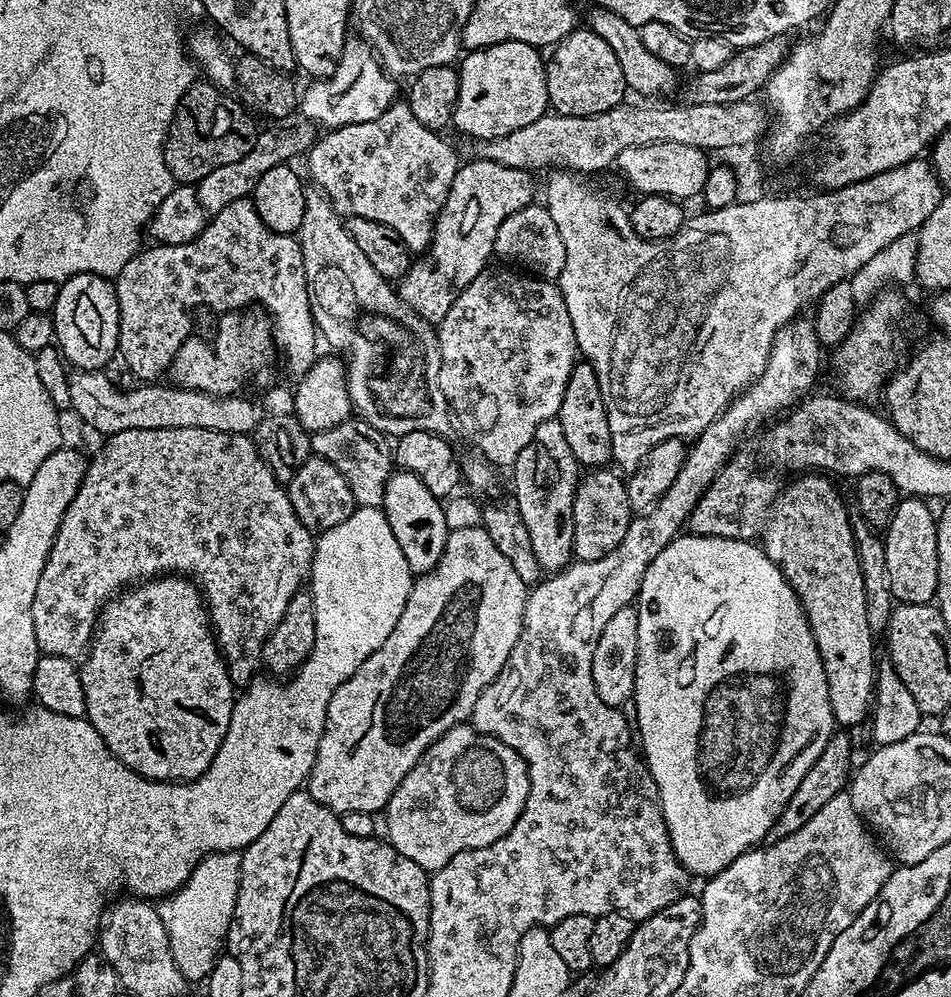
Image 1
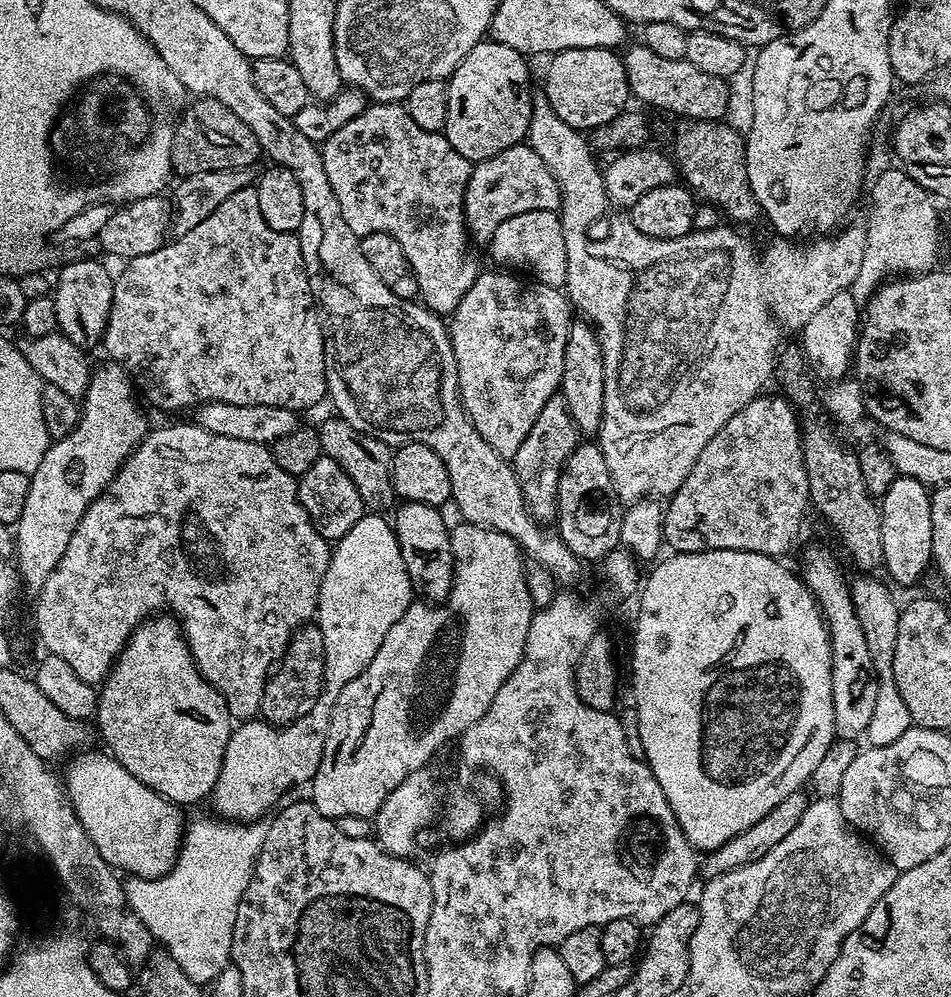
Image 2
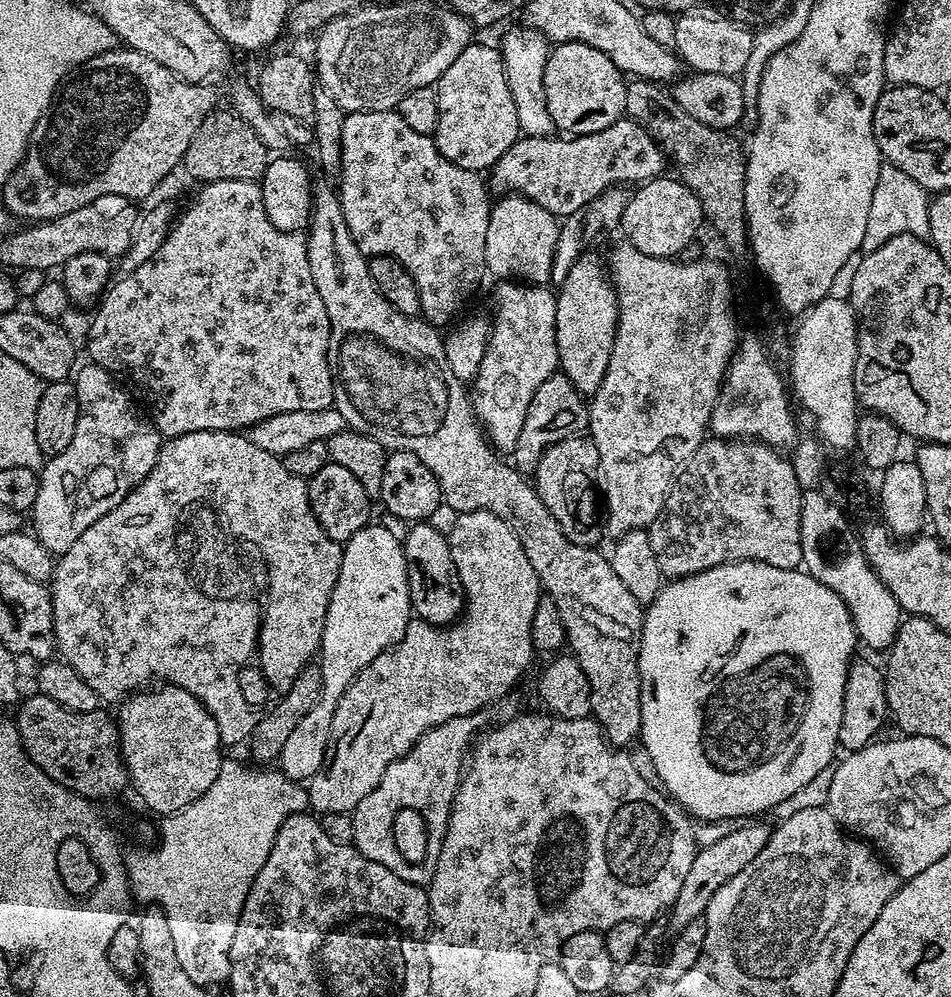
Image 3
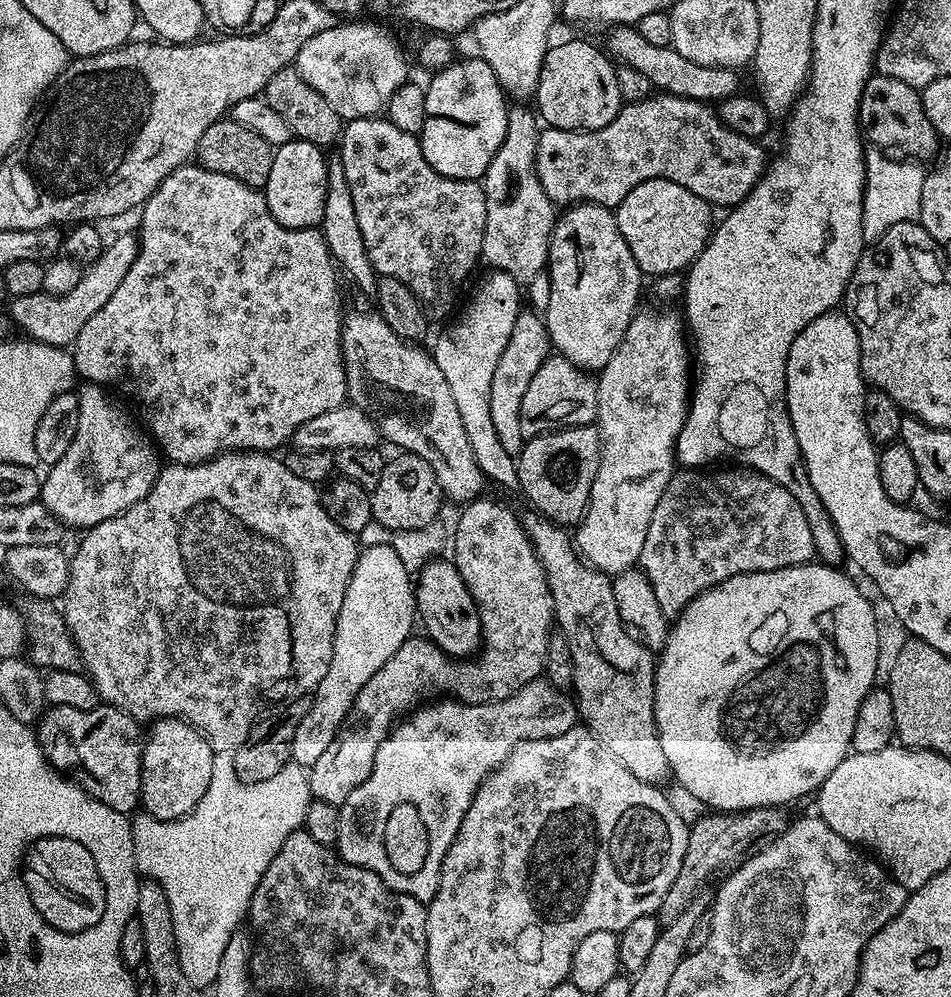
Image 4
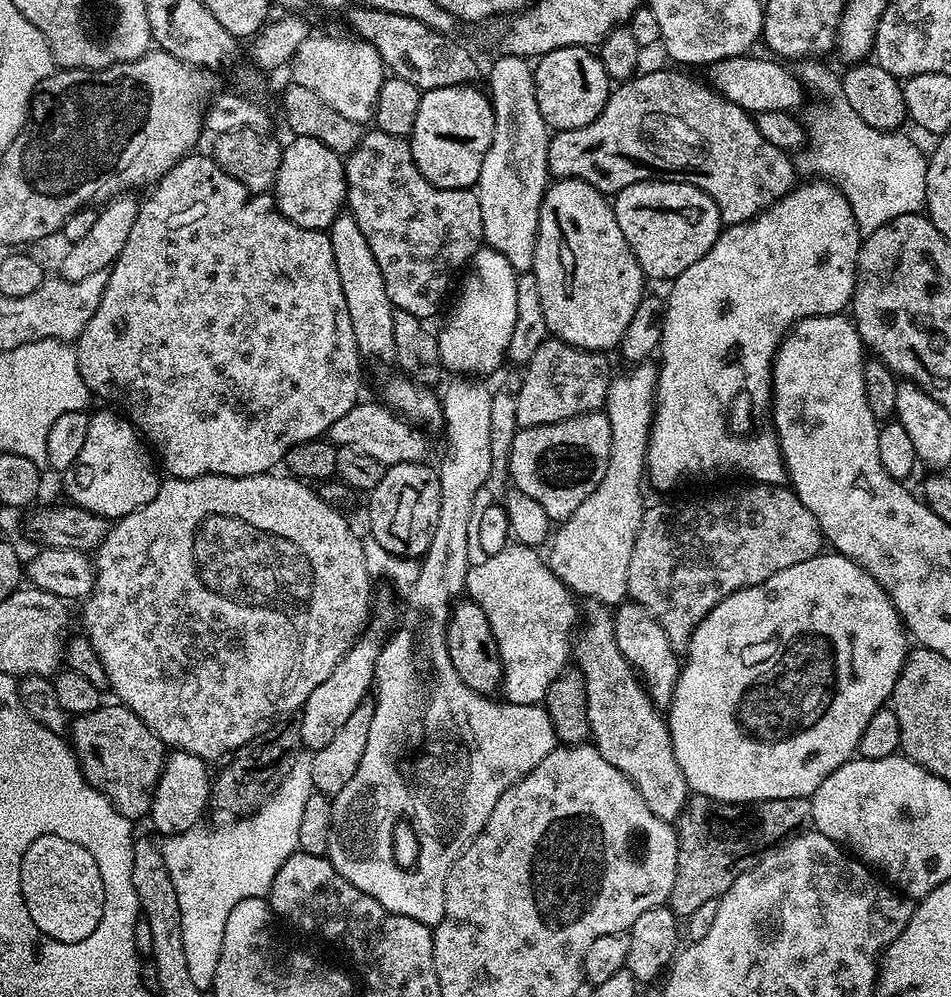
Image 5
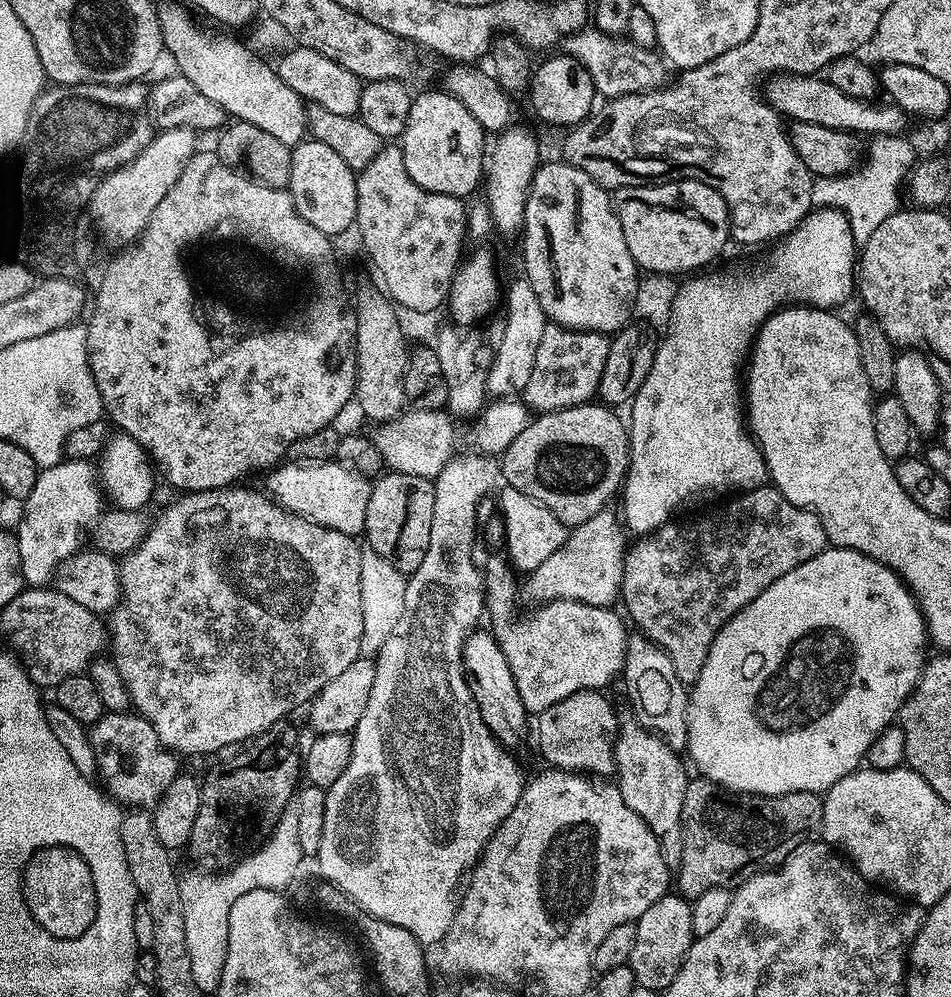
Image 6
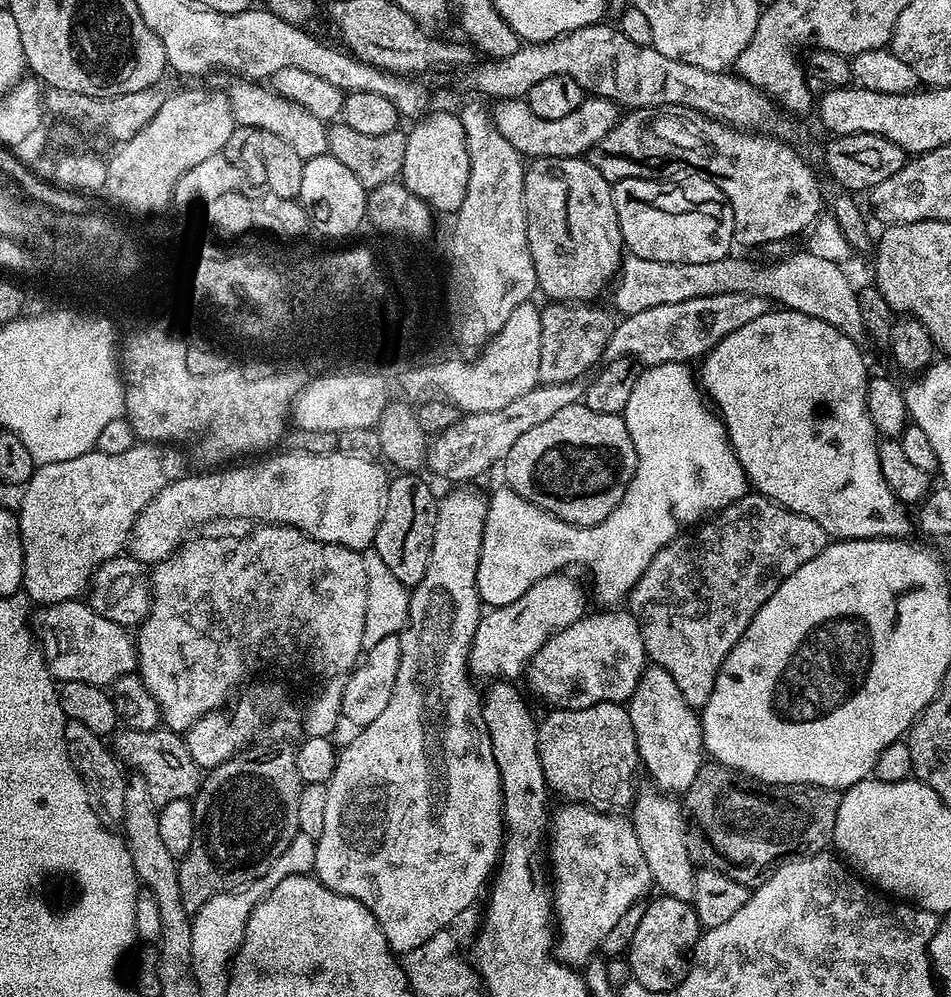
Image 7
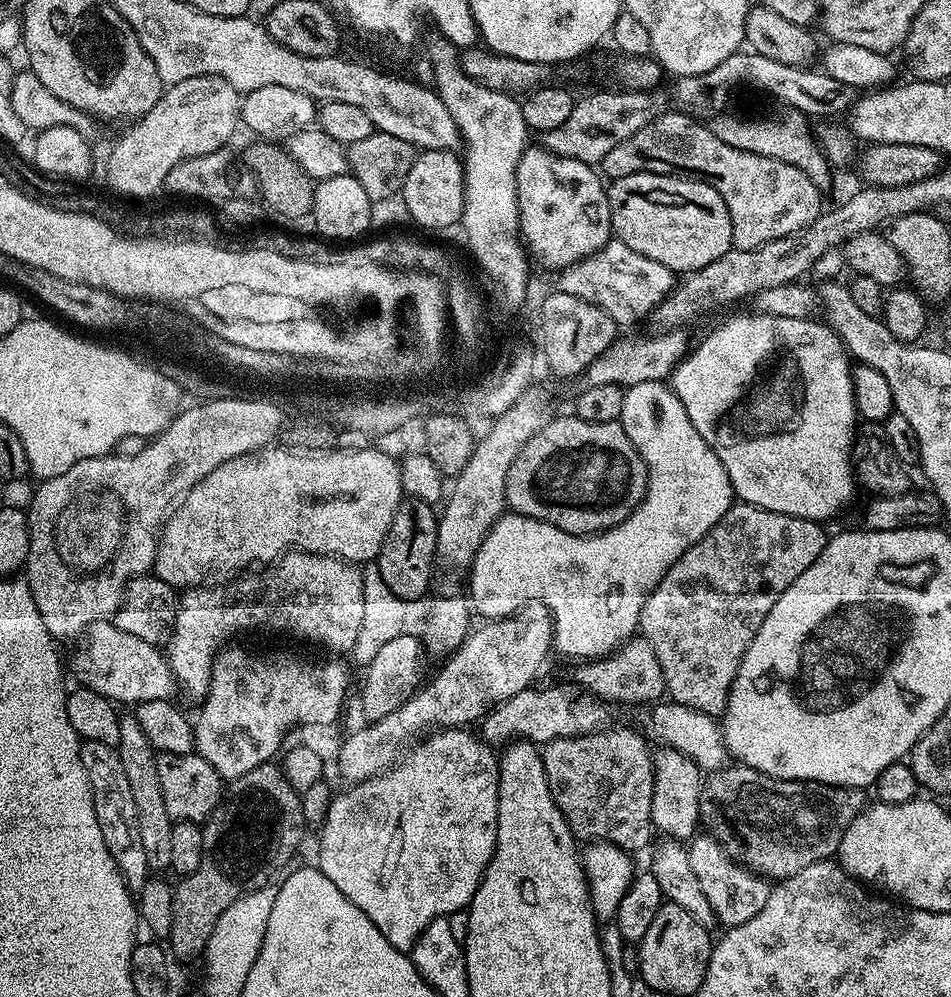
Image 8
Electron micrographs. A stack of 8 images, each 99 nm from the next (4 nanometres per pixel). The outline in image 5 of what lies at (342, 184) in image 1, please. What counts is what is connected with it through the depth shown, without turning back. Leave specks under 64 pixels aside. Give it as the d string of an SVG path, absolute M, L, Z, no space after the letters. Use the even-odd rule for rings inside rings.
M379 130L365 131L363 138L358 142L356 149L348 153L344 160L344 177L348 183L348 199L346 201L347 211L358 222L358 230L362 230L366 242L370 242L370 250L378 262L378 270L382 270L382 278L386 282L386 294L390 298L393 309L414 314L419 320L431 321L431 316L440 308L440 303L444 300L444 295L448 292L448 287L457 279L458 273L468 264L476 251L484 244L484 231L482 230L482 206L478 202L475 191L472 188L435 188L418 170L418 166L412 157L412 145L403 136L386 134Z

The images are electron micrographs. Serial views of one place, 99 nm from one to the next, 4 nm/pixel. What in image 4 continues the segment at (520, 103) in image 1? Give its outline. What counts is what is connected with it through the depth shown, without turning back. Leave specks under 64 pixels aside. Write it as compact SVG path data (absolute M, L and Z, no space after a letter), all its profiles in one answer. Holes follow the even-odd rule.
M459 60L439 69L433 75L436 77L427 81L426 122L418 139L426 162L438 174L455 180L480 180L506 138L510 104L486 61Z

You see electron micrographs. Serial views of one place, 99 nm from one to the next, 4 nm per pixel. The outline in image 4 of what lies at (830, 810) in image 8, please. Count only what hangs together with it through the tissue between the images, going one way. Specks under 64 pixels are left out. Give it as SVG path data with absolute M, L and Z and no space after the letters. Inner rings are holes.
M783 807L774 808L746 808L742 812L709 811L709 816L704 816L688 830L686 854L682 858L682 870L678 870L678 878L666 890L666 898L662 898L662 906L655 917L660 921L661 928L670 926L682 910L686 910L695 896L701 895L704 887L715 878L716 872L727 874L750 859L757 856L766 846L770 846L787 830L790 816L787 816Z

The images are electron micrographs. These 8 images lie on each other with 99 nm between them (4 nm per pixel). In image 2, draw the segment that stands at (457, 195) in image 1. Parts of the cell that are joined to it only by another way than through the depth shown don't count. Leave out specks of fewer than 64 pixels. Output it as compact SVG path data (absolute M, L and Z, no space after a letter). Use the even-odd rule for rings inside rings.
M521 142L473 167L464 194L464 227L473 241L487 245L494 230L512 216L523 212L556 212L559 207L560 187L554 174L550 174L546 162L538 158L530 145Z

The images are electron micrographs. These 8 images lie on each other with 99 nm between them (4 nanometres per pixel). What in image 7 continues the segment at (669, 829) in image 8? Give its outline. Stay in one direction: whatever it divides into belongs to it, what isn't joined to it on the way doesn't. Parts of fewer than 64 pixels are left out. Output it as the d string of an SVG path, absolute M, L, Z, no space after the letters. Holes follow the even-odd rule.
M655 666L645 667L642 678L634 690L634 694L627 700L626 707L630 714L630 726L634 726L634 738L638 742L638 754L643 771L653 780L655 787L665 794L682 794L694 782L698 770L706 763L704 751L704 735L700 725L697 709L692 708L682 698L674 678L666 674L666 670Z

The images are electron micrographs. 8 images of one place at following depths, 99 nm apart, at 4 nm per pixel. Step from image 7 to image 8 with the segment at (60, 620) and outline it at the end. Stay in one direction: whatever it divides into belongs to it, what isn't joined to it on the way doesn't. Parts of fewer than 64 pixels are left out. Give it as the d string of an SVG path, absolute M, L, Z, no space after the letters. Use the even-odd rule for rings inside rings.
M108 620L89 624L87 636L88 641L77 650L72 660L72 668L83 687L102 694L107 700L129 706L147 700L171 701L173 695L177 695L176 679L172 677L165 653L157 645L144 642L135 634L123 632Z

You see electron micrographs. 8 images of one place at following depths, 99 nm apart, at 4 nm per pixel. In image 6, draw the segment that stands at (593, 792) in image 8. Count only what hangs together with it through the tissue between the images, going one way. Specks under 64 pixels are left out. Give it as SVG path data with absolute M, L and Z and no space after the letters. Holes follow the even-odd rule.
M582 690L554 702L535 717L536 744L544 755L545 765L560 768L564 772L591 774L596 778L608 778L616 771L616 733L618 719L603 691Z

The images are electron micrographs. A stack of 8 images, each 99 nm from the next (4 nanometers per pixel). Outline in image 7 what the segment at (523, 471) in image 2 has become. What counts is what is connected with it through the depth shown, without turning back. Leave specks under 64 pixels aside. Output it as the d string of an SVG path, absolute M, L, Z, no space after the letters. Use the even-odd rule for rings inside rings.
M548 302L545 305L540 308L542 344L539 383L574 382L587 377L604 360L604 351L610 342L614 327L613 313L607 307L596 308L600 306L592 302L583 304Z

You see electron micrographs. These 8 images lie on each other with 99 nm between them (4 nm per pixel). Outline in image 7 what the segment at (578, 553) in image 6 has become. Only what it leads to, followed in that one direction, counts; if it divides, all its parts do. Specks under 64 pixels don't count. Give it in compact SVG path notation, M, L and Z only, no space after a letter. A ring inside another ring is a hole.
M557 574L555 576L547 576L542 580L542 582L534 582L534 586L530 586L530 590L526 590L526 594L522 594L522 598L518 598L518 602L510 602L506 606L502 606L501 608L493 608L491 610L485 611L483 615L481 615L478 626L476 627L476 633L472 639L472 647L467 649L466 652L466 667L469 673L475 677L475 679L477 676L477 678L480 680L486 680L485 682L497 682L503 680L512 682L517 679L515 676L523 677L528 667L528 663L534 658L534 654L538 654L538 650L541 648L541 646L543 646L544 643L547 642L555 632L560 632L566 626L570 626L574 622L578 622L584 617L586 614L586 608L584 608L584 596L586 600L585 589L583 592L583 590L580 589L579 586L576 585L575 582L572 581L568 576L571 575Z

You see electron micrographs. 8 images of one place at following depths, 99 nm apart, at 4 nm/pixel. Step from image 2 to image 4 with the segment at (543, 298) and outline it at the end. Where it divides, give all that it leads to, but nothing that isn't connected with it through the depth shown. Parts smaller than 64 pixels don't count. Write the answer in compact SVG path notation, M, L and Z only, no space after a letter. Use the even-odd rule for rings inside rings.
M521 311L517 321L514 322L509 342L506 343L506 348L498 359L493 382L490 385L490 413L494 420L494 429L498 432L498 439L502 442L503 449L510 453L519 453L524 446L526 437L520 429L522 398L530 386L530 381L534 379L534 374L538 374L538 366L546 362L548 355L550 355L548 327L535 311Z

